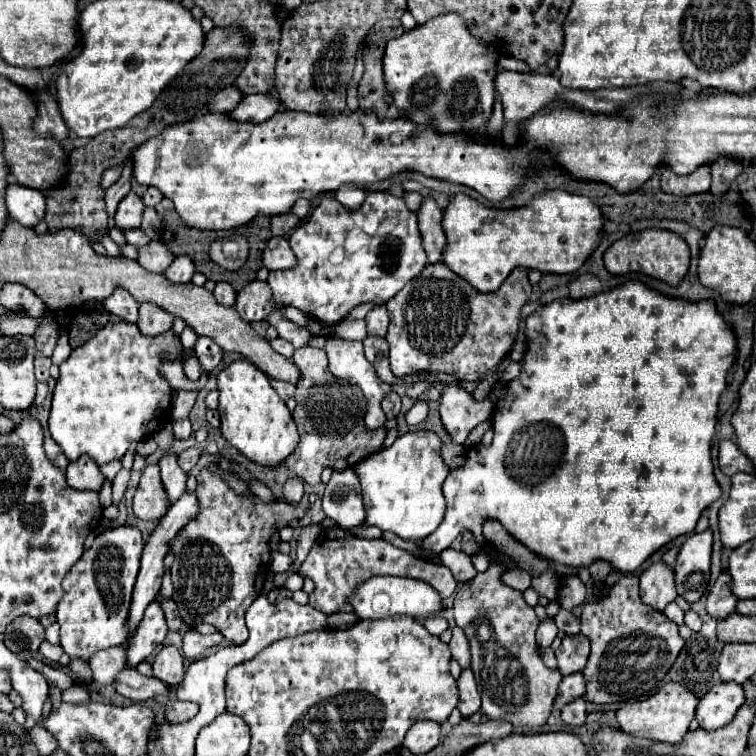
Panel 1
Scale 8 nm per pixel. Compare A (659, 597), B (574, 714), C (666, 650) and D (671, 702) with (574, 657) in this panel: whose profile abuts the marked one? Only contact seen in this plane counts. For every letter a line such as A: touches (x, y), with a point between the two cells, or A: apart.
A: apart
B: apart
C: touches (589, 649)
D: apart

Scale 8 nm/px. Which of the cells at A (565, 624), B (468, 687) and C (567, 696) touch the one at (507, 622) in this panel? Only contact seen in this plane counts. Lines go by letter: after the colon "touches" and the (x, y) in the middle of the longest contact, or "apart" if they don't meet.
A: apart
B: touches (476, 686)
C: touches (556, 692)

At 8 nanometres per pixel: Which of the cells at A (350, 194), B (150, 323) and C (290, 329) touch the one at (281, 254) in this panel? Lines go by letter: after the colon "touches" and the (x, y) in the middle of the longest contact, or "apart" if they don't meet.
A: apart
B: apart
C: apart

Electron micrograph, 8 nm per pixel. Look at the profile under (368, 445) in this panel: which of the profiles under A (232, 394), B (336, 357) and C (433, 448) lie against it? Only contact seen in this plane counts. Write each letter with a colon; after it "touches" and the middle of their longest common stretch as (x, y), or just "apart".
A: touches (298, 436)
B: touches (352, 384)
C: touches (368, 456)

